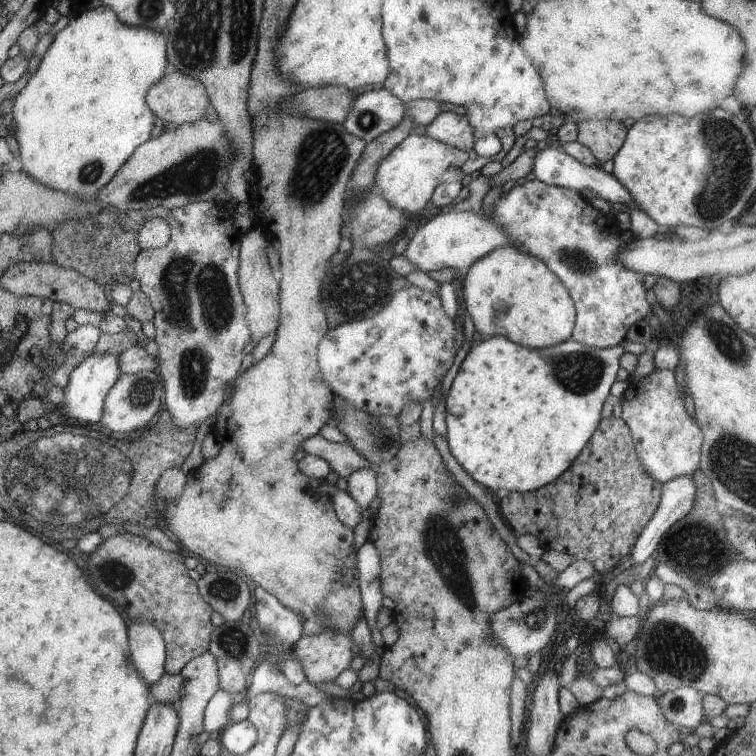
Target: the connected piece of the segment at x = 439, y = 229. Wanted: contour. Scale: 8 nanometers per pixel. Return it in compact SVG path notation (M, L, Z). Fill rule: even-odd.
M451 210L436 214L424 226L420 226L402 255L415 264L417 270L426 273L446 267L463 272L491 250L508 244L512 244L511 239L492 216L479 216L473 211Z

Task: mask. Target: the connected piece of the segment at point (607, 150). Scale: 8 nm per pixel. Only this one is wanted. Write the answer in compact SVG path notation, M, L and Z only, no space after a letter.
M590 119L580 121L577 127L577 141L593 152L600 166L613 160L627 138L626 126L618 119Z

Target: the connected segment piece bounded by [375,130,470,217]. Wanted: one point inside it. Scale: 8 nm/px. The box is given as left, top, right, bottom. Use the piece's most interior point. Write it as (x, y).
(408, 176)

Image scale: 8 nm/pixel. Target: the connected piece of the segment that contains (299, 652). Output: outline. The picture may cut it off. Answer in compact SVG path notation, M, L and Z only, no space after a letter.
M324 631L319 635L302 635L294 644L293 657L302 665L305 680L318 686L321 682L334 683L336 677L349 668L352 662L348 635Z

